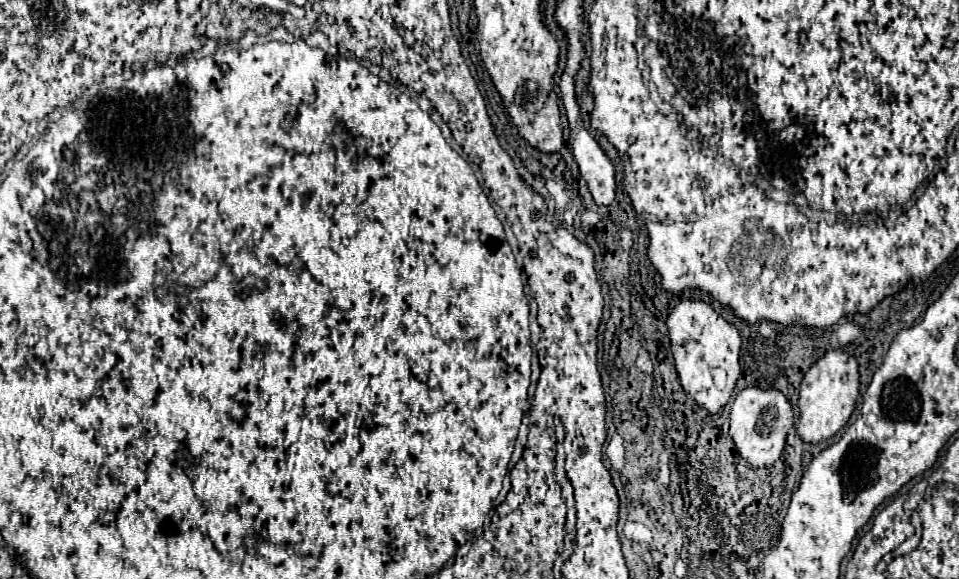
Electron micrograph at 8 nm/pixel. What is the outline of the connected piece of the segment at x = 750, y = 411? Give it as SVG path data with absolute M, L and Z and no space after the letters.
M748 387L740 391L732 403L730 411L730 437L734 439L736 451L746 459L754 469L774 465L786 445L786 435L794 425L794 413L790 401L776 389L758 389Z

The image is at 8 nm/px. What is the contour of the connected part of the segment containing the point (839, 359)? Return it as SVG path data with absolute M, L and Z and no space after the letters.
M828 351L822 359L818 359L808 373L804 375L804 381L800 385L800 421L798 421L798 435L804 443L820 443L824 439L830 439L836 435L850 419L856 399L858 399L858 387L860 387L860 375L858 375L858 363L852 355L846 351Z

